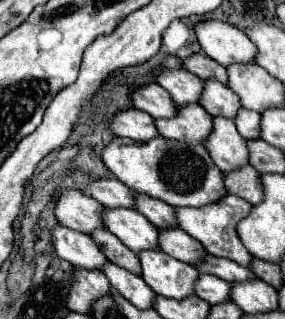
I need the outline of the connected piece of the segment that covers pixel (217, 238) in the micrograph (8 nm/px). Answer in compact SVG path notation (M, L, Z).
M228 194L220 202L214 202L214 204L202 206L202 208L176 208L176 218L178 218L178 226L184 232L188 232L192 238L196 238L198 242L202 242L204 248L208 250L208 254L234 260L240 266L252 266L254 256L248 254L246 246L240 242L240 236L236 234L236 224L250 210L252 210L250 202L244 202L244 200L236 198L234 194Z

